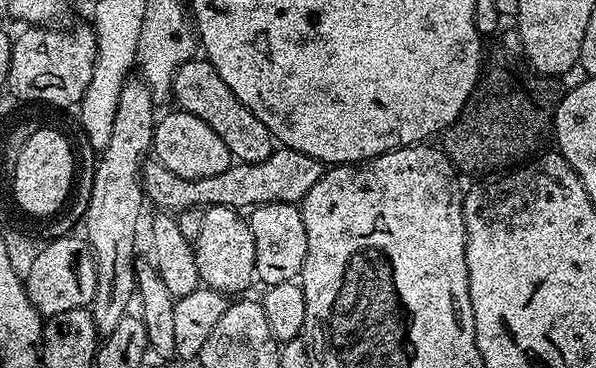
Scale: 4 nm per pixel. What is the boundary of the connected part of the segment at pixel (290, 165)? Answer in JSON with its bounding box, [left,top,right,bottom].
[142,146,325,214]

